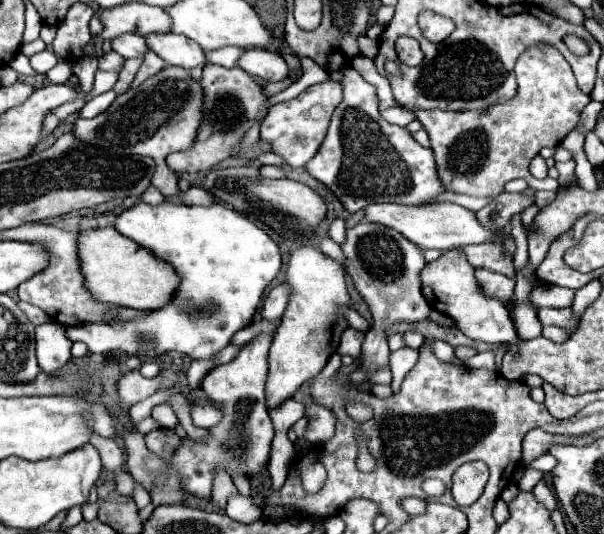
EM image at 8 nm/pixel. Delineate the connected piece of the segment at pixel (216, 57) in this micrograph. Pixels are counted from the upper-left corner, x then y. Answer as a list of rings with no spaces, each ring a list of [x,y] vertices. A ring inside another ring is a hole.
[[[232,46],[232,48],[222,48],[222,50],[214,50],[214,52],[206,52],[206,58],[214,64],[220,64],[220,66],[236,66],[240,56],[244,54],[244,50]]]

